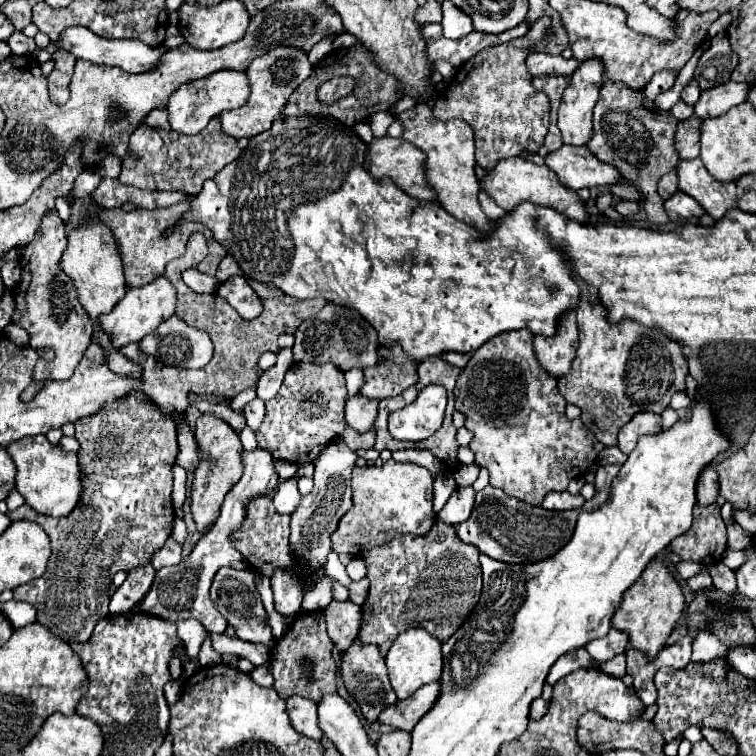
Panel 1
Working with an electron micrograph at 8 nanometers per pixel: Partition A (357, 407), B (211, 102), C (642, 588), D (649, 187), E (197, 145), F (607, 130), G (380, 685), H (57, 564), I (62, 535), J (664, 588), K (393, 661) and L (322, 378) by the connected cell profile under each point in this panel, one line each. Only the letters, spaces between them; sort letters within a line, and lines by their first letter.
A
B
C J
D F
E
G
H I
K
L

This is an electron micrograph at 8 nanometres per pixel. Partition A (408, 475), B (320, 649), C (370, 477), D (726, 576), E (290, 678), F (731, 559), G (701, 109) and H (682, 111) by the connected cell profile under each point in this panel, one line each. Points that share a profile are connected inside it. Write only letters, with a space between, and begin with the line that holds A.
A C
B E
D
F
G
H

